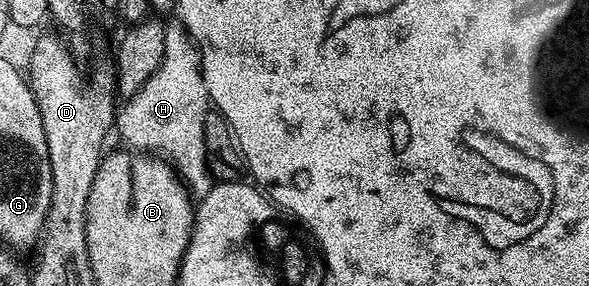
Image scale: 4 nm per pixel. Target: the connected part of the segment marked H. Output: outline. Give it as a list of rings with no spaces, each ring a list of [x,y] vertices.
[[[179,22],[165,23],[164,49],[158,70],[133,96],[123,101],[114,121],[114,132],[136,154],[155,154],[176,169],[185,188],[193,197],[205,196],[214,183],[208,169],[208,147],[204,123],[210,110],[206,84],[200,69],[200,51]]]

